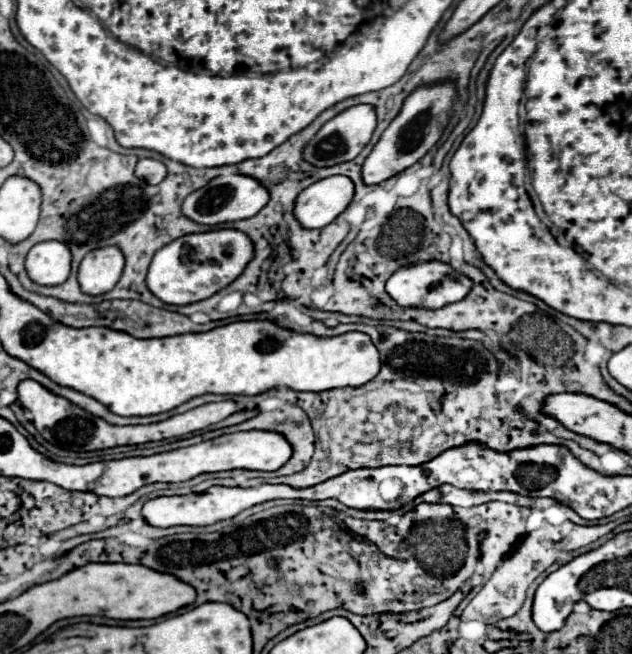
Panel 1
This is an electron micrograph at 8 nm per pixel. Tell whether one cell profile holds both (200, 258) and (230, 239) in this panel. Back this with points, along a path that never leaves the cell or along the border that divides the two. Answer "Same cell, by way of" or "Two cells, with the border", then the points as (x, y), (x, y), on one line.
Same cell, by way of (207, 238)

